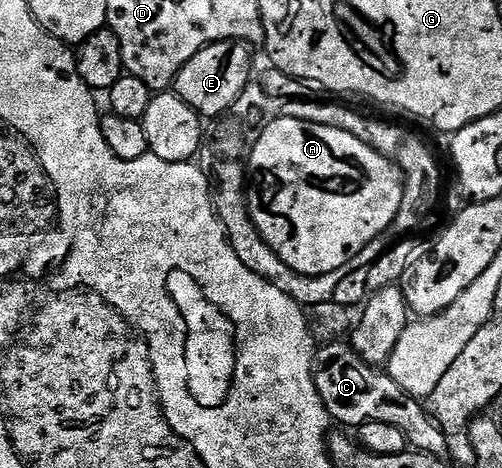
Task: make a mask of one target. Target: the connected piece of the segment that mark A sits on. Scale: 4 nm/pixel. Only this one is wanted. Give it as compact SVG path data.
M280 117L267 126L251 150L247 208L251 223L269 249L289 269L310 277L341 269L371 241L390 232L401 209L403 185L403 174L390 158L345 129Z

